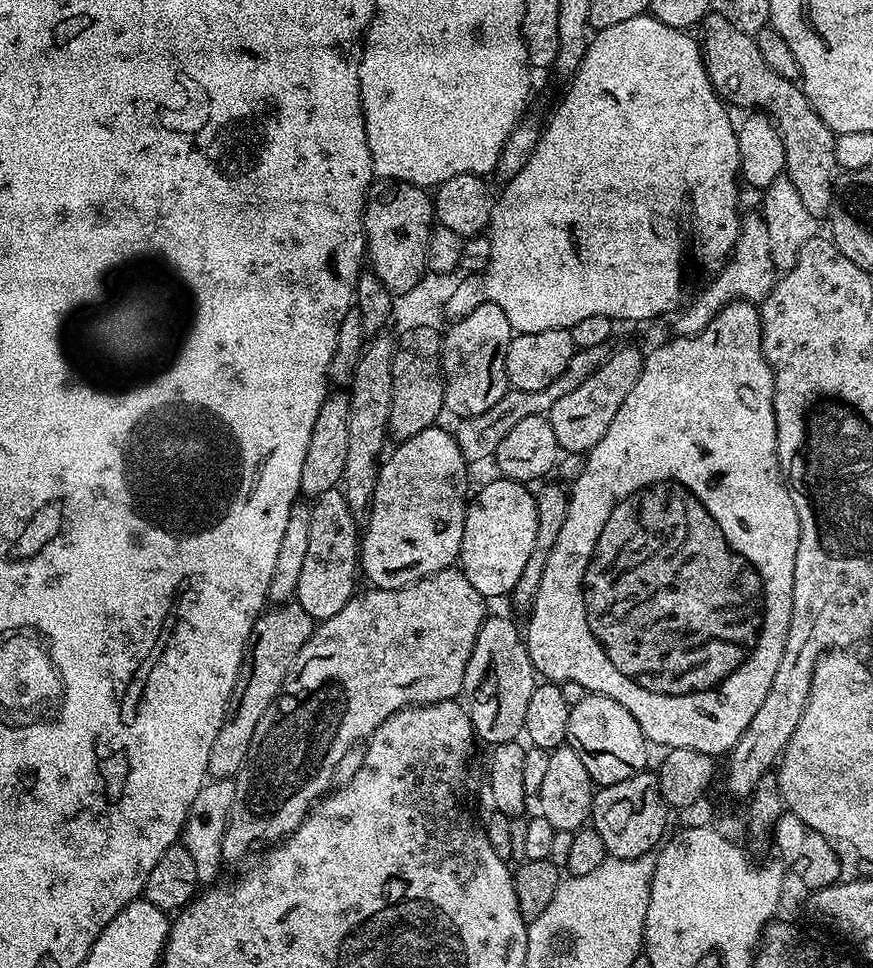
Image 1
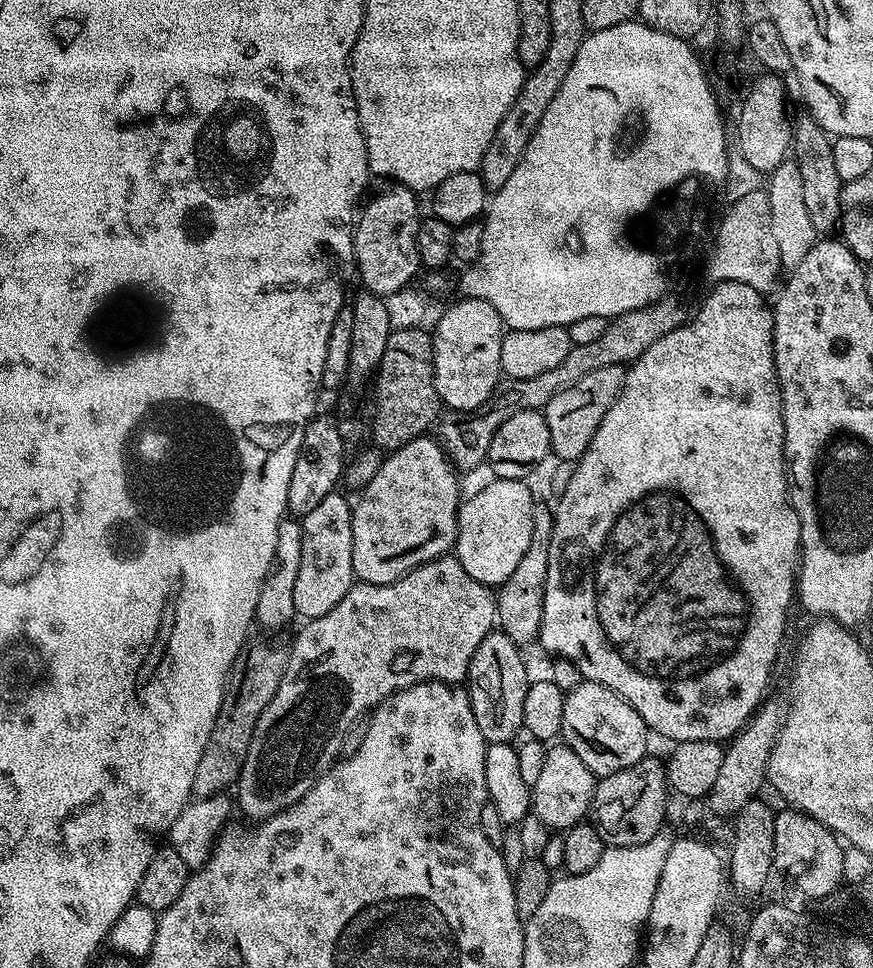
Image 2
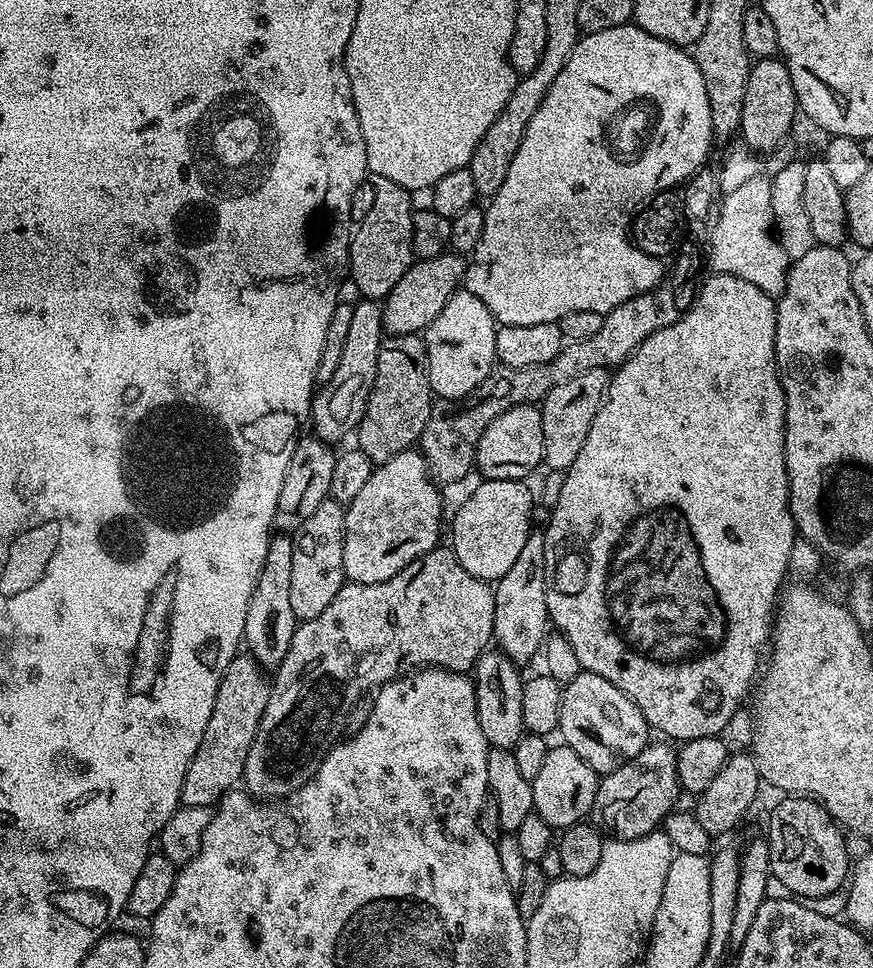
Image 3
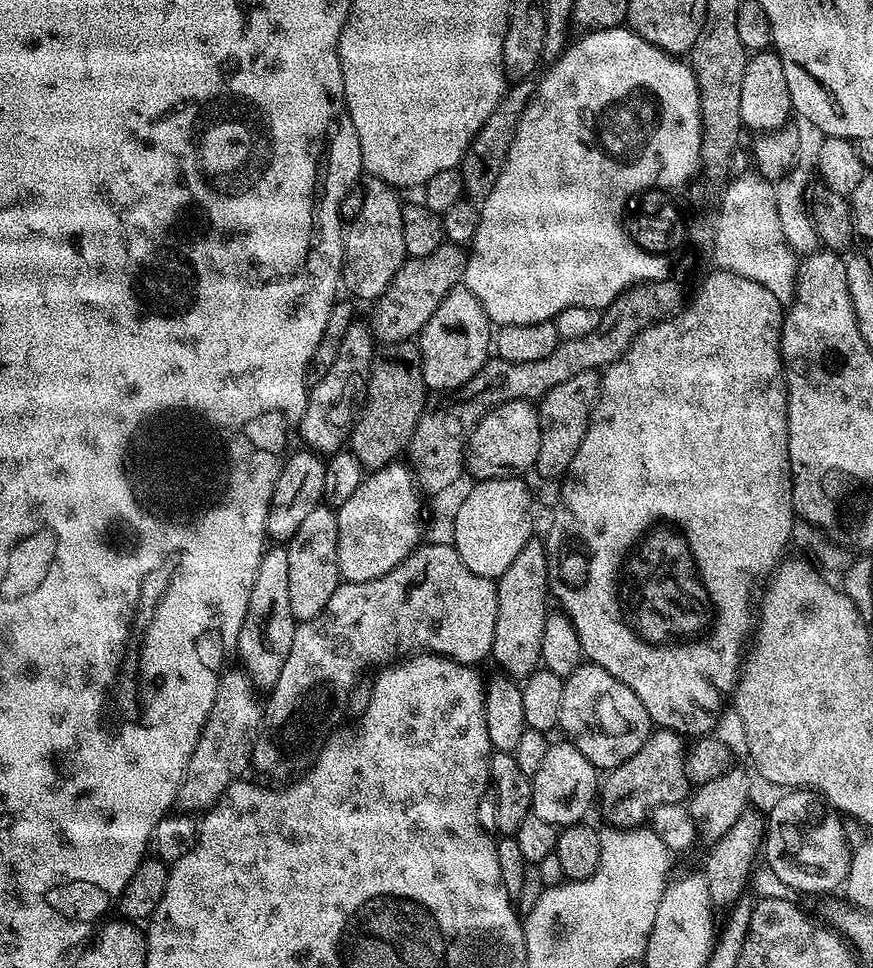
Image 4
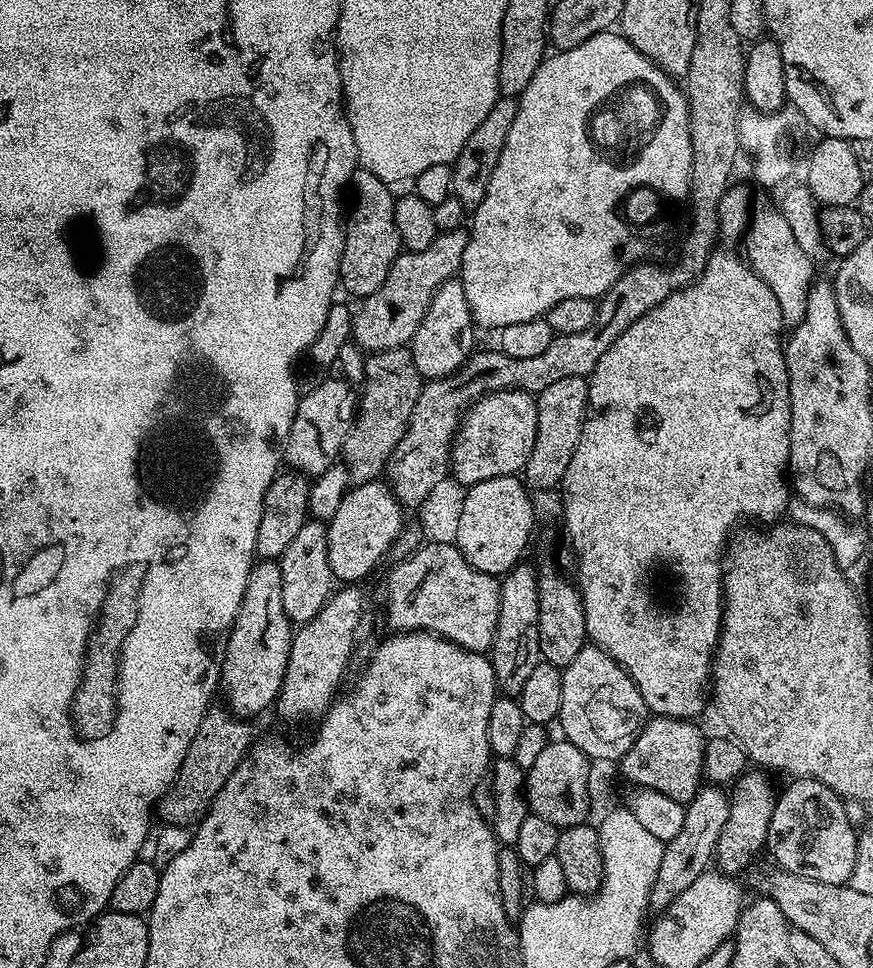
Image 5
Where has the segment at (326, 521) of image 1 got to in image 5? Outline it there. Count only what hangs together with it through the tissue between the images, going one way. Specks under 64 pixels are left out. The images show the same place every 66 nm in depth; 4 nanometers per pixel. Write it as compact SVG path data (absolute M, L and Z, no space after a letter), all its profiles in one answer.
M315 518L309 519L290 541L290 546L286 546L278 563L282 570L282 610L286 610L293 625L299 626L310 622L322 611L324 603L334 591L327 527Z

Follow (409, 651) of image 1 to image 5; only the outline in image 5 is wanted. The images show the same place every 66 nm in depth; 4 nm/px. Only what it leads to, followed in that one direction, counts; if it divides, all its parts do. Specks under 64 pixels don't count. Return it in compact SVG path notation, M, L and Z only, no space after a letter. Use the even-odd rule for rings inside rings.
M421 543L411 555L401 559L388 576L388 624L392 630L435 632L468 652L487 653L498 630L499 613L500 580L470 566L455 543ZM359 587L341 588L344 588L341 592L340 589L333 591L313 620L295 629L286 674L274 705L275 711L280 711L284 720L319 721L341 691L340 679L348 668L348 659L356 644L356 627L364 612L364 596L356 589Z

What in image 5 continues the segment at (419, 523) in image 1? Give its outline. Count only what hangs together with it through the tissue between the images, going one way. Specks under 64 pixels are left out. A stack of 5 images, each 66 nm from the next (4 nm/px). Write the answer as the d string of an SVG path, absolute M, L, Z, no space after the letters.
M383 479L368 480L349 487L332 516L327 521L330 570L340 582L360 582L376 568L376 563L388 552L398 533L405 527L402 505Z

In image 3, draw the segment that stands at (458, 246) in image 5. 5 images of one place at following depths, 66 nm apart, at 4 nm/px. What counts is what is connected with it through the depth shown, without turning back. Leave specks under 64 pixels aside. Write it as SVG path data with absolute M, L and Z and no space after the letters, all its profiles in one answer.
M451 250L442 253L438 258L416 260L411 268L398 278L398 286L382 301L384 314L384 331L388 336L411 336L423 333L434 318L442 311L442 306L465 283L466 260L463 255Z

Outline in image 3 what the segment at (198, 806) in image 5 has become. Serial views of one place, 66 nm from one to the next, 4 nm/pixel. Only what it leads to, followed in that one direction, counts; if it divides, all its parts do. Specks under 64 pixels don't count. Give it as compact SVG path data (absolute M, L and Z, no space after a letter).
M238 654L230 666L226 666L218 694L214 698L210 722L206 722L206 734L202 734L202 742L182 782L180 803L183 807L212 808L241 783L250 746L258 734L266 702L272 693L269 677L264 676L267 676L265 669L250 654Z

